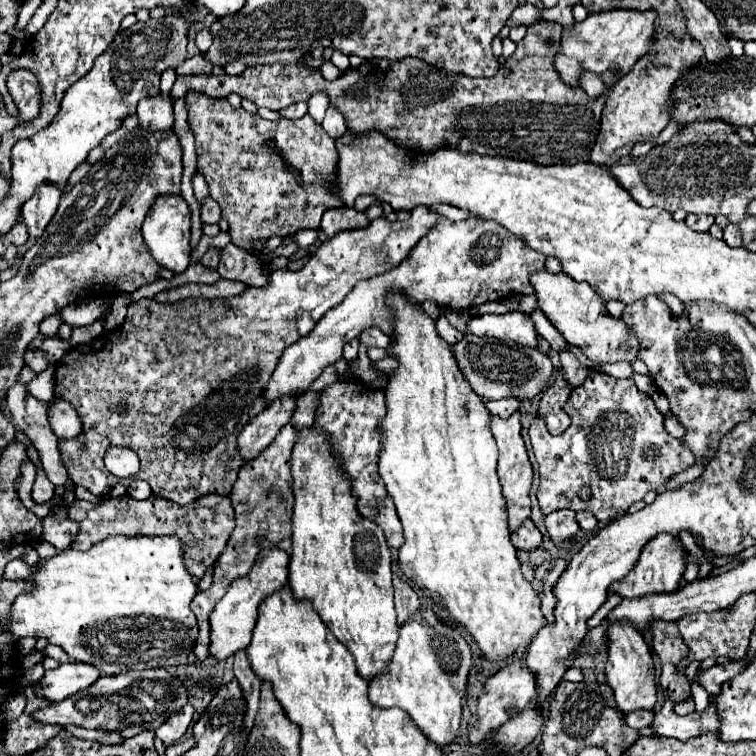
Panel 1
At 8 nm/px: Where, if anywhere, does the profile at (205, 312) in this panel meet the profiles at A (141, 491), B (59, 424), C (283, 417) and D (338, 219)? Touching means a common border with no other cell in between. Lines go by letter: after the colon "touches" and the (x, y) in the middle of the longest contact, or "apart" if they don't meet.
A: touches (145, 481)
B: touches (77, 414)
C: touches (237, 441)
D: touches (350, 229)

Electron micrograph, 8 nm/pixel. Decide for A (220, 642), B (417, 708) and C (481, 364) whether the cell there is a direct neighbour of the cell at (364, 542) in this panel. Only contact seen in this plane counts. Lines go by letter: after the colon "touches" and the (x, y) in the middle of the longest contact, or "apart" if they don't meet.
A: touches (288, 568)
B: touches (391, 655)
C: apart

